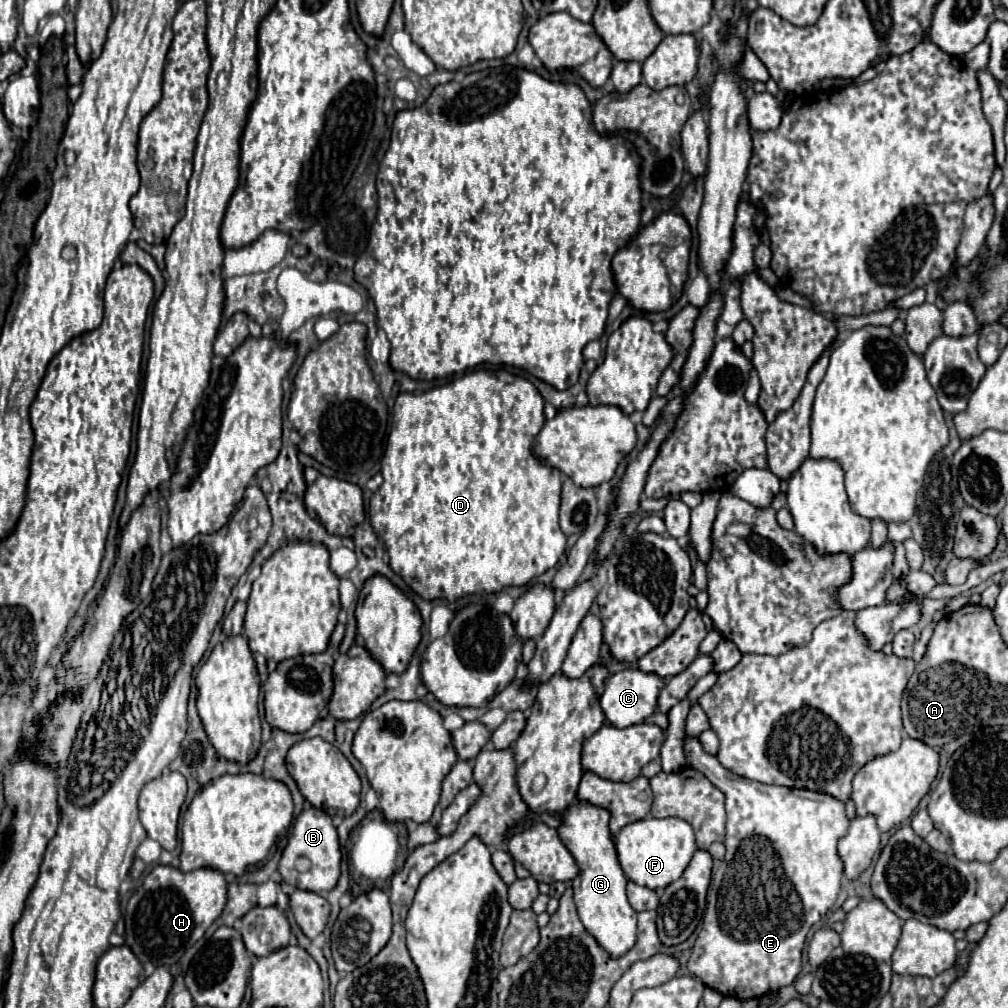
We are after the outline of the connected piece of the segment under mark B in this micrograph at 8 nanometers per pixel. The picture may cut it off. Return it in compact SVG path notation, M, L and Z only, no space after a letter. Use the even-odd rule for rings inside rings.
M317 808L303 810L293 824L293 832L289 836L289 842L287 842L281 862L279 862L279 874L281 874L283 882L287 882L293 888L301 888L301 890L329 892L331 888L335 888L335 884L339 880L339 874L341 874L339 866L341 866L341 850L339 850L337 830L331 824L331 816ZM297 858L307 858L311 862L311 868L307 872L299 872L295 868Z

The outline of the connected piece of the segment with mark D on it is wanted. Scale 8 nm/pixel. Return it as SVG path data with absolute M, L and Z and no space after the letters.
M475 370L465 374L463 378L457 378L445 386L431 388L419 396L415 394L399 394L393 408L393 430L387 440L387 450L381 460L381 474L383 484L371 498L369 506L369 518L375 534L385 542L387 554L391 558L389 566L391 570L405 580L407 586L415 594L419 594L423 600L447 600L455 602L463 596L471 594L495 594L509 586L525 586L531 580L535 580L539 574L553 568L561 554L565 552L567 536L559 528L559 500L561 500L561 472L555 468L545 466L535 458L531 452L533 440L539 434L541 426L545 424L543 414L543 398L537 392L537 388L515 374L509 374L505 370Z

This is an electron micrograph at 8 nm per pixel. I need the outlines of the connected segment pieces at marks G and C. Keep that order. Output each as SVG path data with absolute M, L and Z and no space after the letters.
M577 802L575 806L569 806L563 818L565 822L557 832L579 866L579 874L571 882L579 918L609 958L621 958L637 944L637 912L627 902L627 878L617 862L615 844L609 832L609 812Z
M623 670L623 672L609 676L605 682L601 700L599 700L605 720L615 728L629 728L633 724L645 722L655 712L657 696L663 686L665 686L665 680L661 680L655 674L645 674L641 670Z

